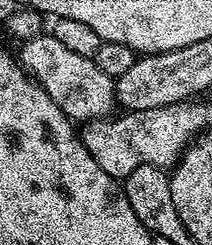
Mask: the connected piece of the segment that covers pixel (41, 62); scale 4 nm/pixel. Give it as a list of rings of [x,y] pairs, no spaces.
[[[49,34],[34,36],[22,41],[20,48],[23,49],[17,52],[24,72],[47,91],[49,98],[61,106],[61,110],[72,122],[90,122],[96,118],[110,117],[117,104],[112,76],[101,71],[94,59],[81,58],[81,54],[61,46],[57,38]]]

